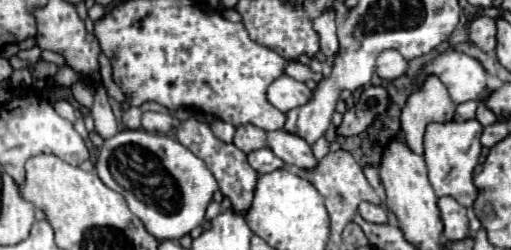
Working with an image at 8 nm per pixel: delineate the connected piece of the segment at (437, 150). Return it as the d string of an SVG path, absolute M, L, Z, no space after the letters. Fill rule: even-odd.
M470 119L470 121L462 121L462 123L456 123L456 121L430 123L426 127L424 159L428 165L430 183L438 197L450 195L464 207L474 205L474 201L478 197L478 189L472 183L472 171L478 165L478 159L482 153L482 143L480 143L482 129L484 127L482 127L482 123L478 123L478 119Z

